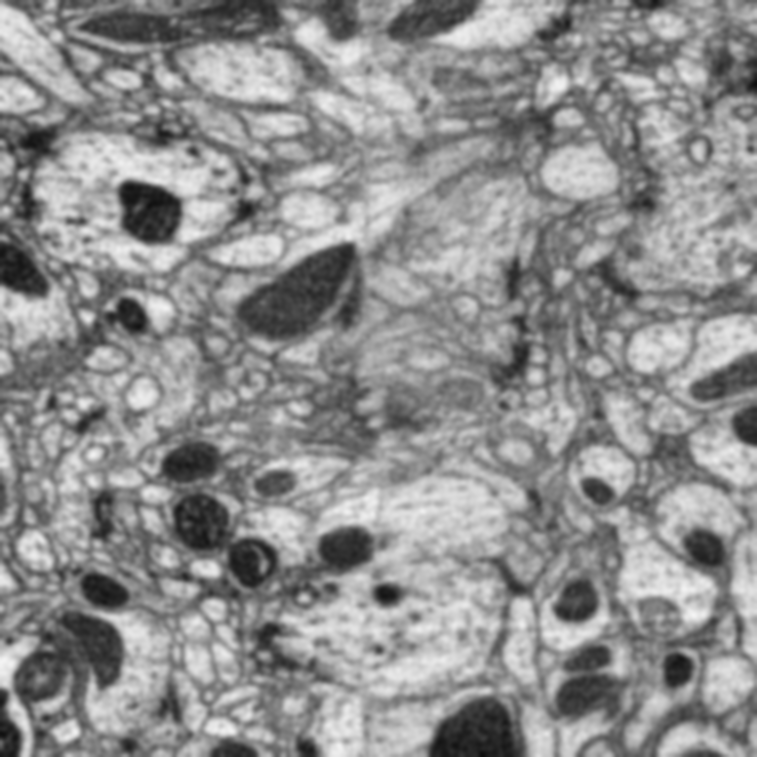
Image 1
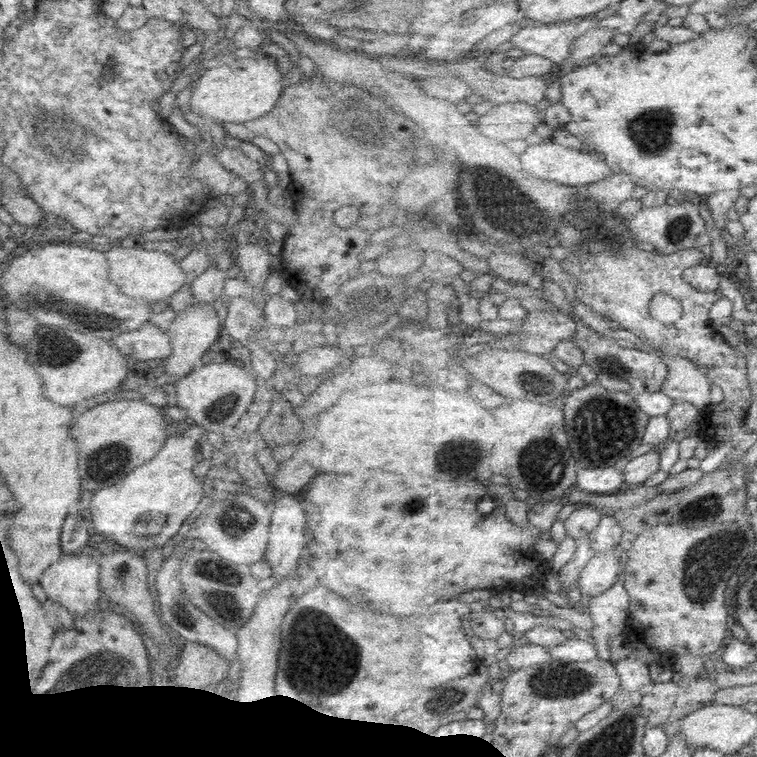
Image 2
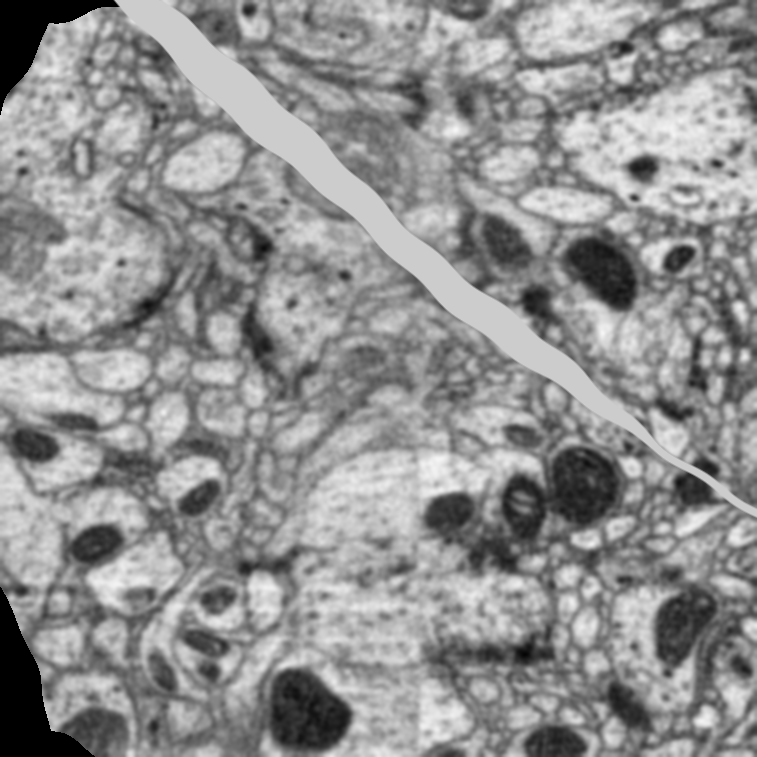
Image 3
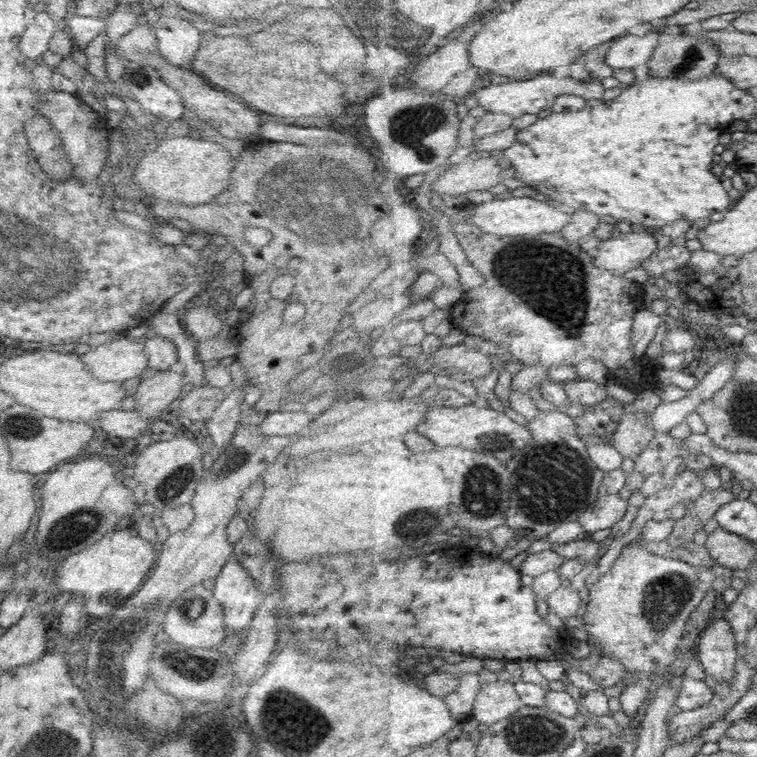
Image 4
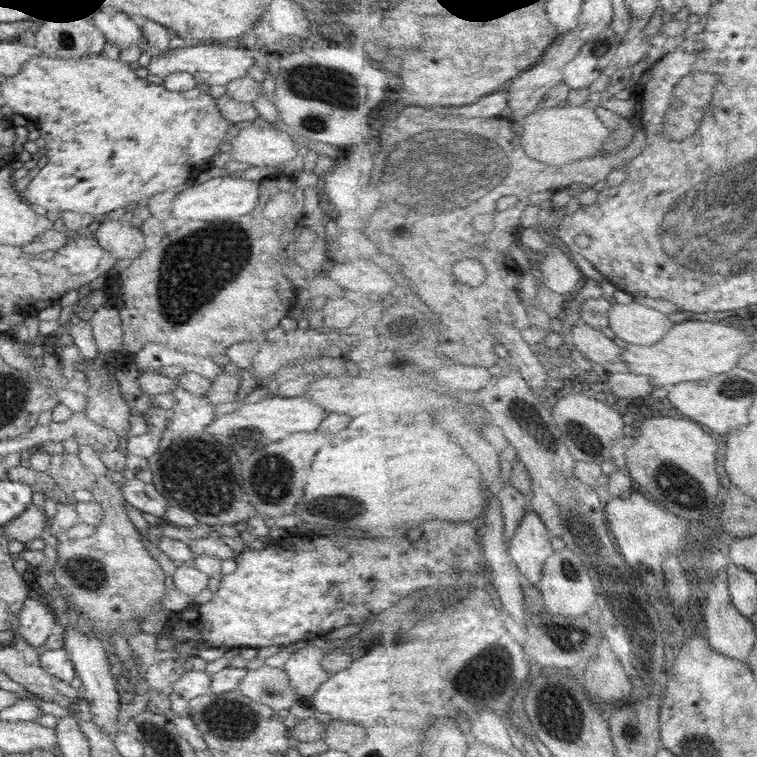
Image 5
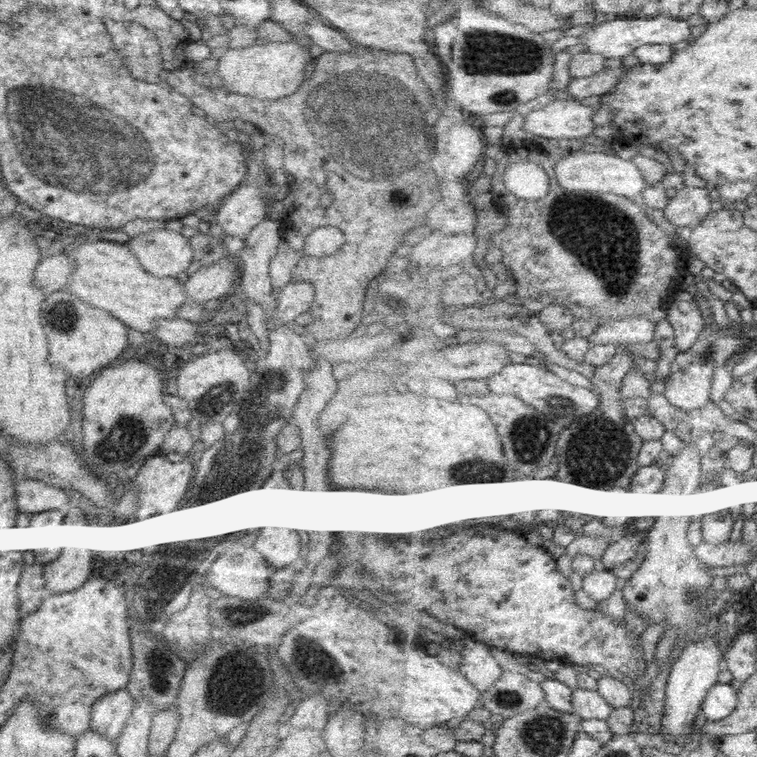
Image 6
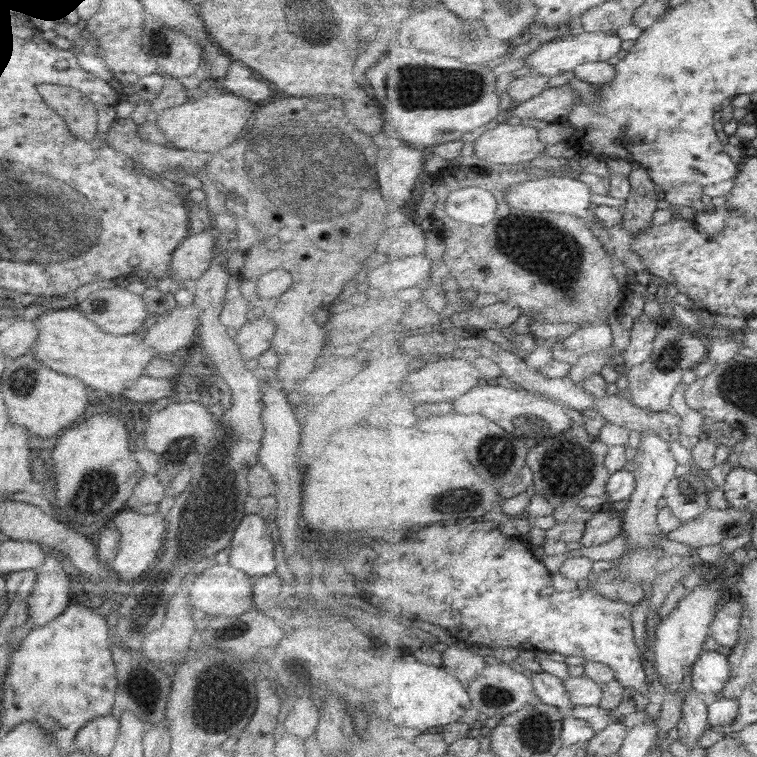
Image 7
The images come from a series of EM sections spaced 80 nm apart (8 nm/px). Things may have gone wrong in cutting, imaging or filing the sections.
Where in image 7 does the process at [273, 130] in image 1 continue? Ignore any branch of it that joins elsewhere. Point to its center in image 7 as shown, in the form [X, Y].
[553, 59]

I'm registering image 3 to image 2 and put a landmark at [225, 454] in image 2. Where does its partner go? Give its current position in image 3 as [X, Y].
[203, 540]

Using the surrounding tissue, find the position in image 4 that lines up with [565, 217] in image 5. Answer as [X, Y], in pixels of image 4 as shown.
[195, 255]

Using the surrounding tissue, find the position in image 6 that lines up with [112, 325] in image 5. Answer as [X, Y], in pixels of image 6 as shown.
[682, 308]

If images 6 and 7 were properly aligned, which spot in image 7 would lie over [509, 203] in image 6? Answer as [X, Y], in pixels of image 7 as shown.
[456, 228]

